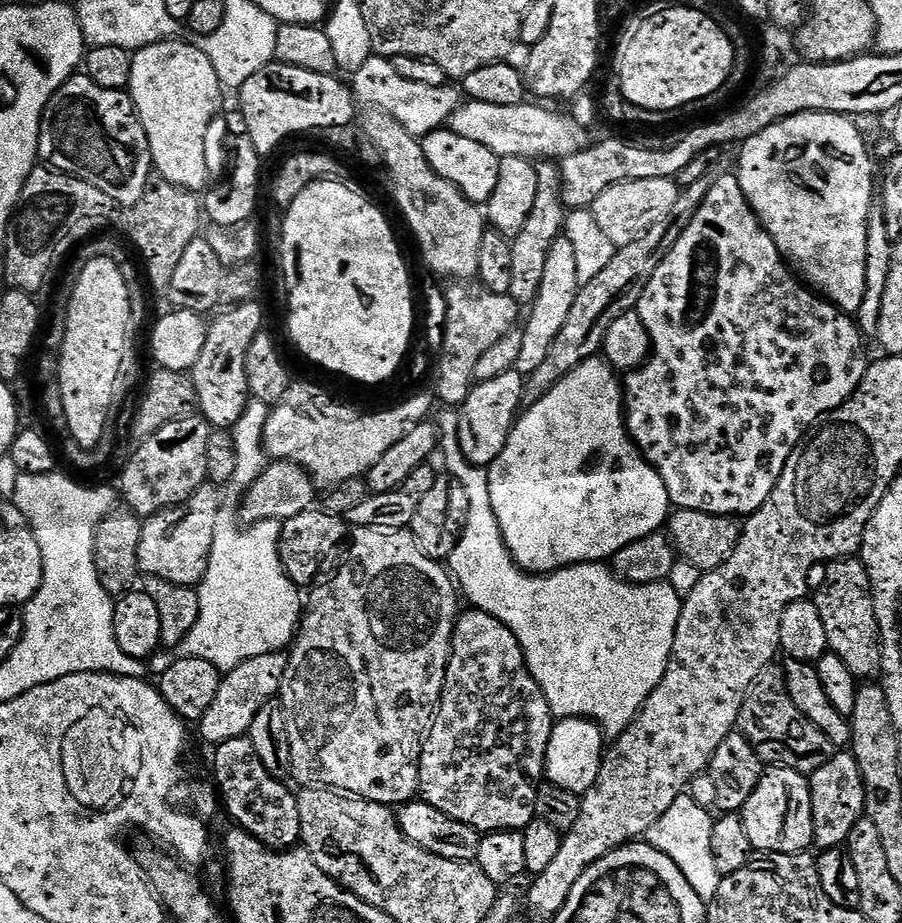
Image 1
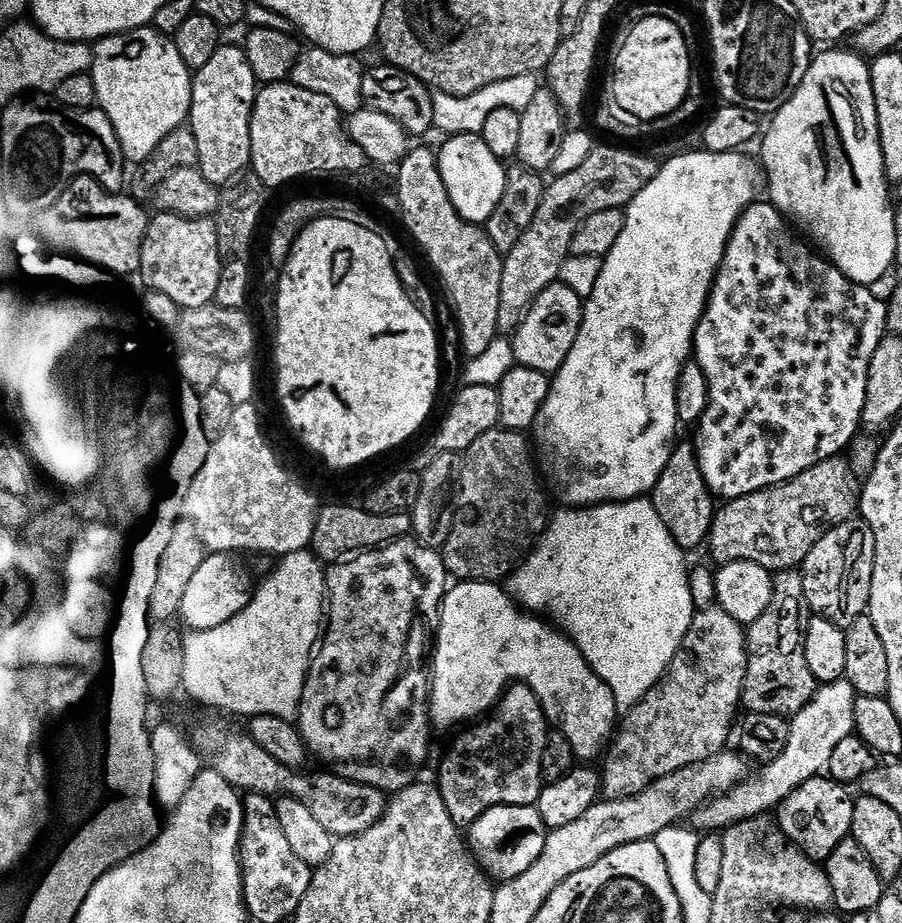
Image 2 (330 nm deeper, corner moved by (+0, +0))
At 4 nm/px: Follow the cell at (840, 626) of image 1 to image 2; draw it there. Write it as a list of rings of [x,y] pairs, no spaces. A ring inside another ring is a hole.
[[[853,518],[834,526],[806,554],[802,565],[804,603],[815,615],[847,630],[865,616],[870,602],[870,586],[874,578],[876,543],[874,530],[863,518]]]

